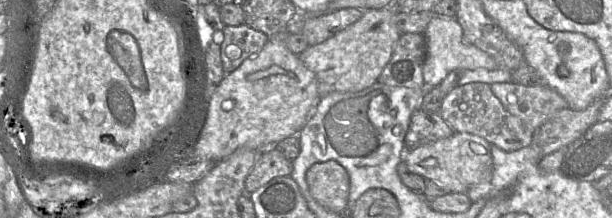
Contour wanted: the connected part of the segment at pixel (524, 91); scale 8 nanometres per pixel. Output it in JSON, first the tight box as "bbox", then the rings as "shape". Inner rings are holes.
{"bbox":[490,82,568,131],"shape":[[[514,82],[490,85],[504,108],[522,120],[532,131],[547,122],[557,111],[568,108],[567,101],[545,84],[523,86]]]}

